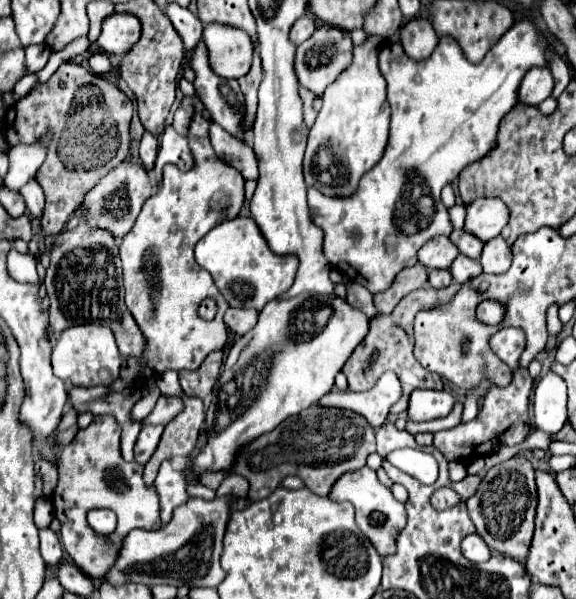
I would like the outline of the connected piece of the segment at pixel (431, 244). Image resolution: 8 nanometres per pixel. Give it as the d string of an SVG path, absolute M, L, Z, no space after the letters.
M438 235L422 245L422 249L418 251L418 261L428 269L448 269L458 253L460 251L456 249L456 245L452 245L450 237Z

